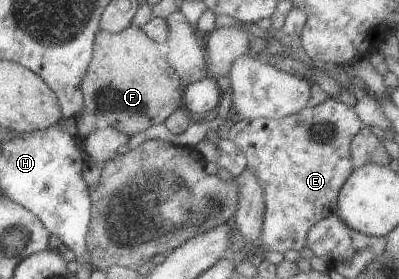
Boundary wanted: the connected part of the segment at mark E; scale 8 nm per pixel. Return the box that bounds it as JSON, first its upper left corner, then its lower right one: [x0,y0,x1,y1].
[223,96,363,254]

